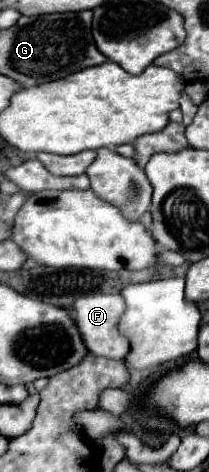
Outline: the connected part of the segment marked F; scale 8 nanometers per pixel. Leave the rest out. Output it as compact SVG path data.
M88 293L86 297L78 297L72 305L72 319L78 327L78 333L86 345L86 349L94 355L102 355L108 359L124 359L128 353L128 341L118 333L118 319L124 311L122 295L104 295L104 293Z

